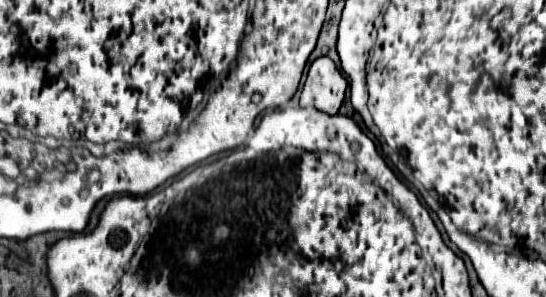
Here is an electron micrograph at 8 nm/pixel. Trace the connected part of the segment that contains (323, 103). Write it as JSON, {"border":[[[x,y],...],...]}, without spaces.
{"border":[[[321,56],[307,72],[307,80],[301,90],[301,106],[313,106],[327,114],[337,114],[345,98],[345,88],[347,80],[341,76],[335,62]]]}

